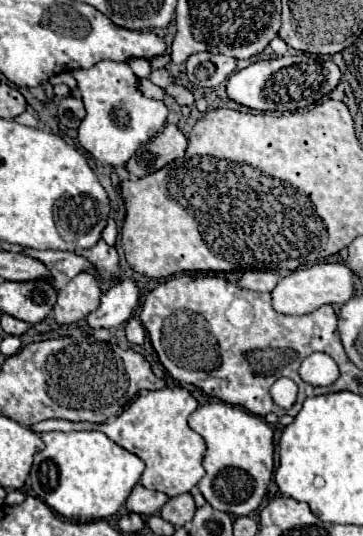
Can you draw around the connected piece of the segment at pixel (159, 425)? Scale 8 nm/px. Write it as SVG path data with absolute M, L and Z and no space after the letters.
M165 387L159 391L147 391L145 395L139 395L117 419L109 419L103 425L93 425L87 421L65 421L65 419L45 419L41 423L29 425L35 433L45 431L89 431L99 429L109 439L125 447L127 451L135 453L145 461L145 471L141 477L141 483L147 489L163 491L169 497L189 493L205 475L205 469L201 467L201 459L205 455L205 439L197 435L189 425L187 419L193 411L197 411L199 403L197 399L185 389L185 387Z

